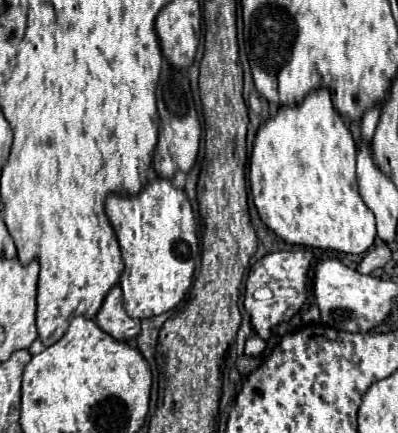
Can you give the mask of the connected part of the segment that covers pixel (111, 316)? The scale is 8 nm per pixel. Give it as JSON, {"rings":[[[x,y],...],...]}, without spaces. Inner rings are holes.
{"rings":[[[113,286],[109,290],[109,294],[105,296],[95,322],[101,330],[105,330],[107,334],[111,334],[117,340],[131,340],[139,334],[139,320],[133,320],[127,316],[125,308],[123,308],[123,294],[121,294],[121,286]]]}

